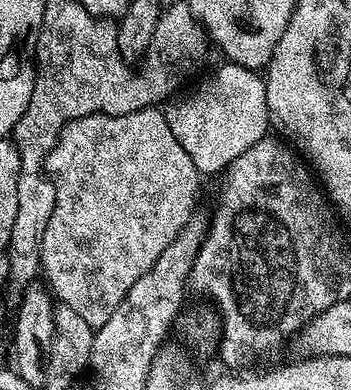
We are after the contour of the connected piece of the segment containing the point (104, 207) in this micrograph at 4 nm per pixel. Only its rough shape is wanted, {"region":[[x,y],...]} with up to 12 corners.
{"region":[[164,113],[71,120],[45,157],[60,305],[107,324],[194,217]]}

